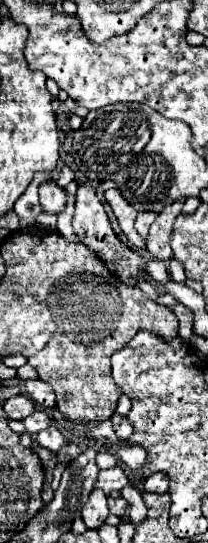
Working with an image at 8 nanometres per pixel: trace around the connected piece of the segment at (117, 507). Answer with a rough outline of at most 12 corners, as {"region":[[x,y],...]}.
{"region":[[109,496],[109,512],[127,518],[129,504]]}

